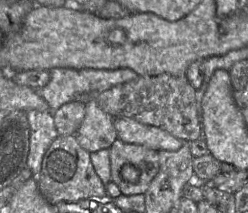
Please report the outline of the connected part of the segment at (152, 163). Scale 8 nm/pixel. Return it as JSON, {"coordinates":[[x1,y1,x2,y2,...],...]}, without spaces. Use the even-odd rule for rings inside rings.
{"coordinates":[[117,138,110,148,111,181,115,183,122,195,145,194,159,172,159,153,142,145,130,144],[131,164,141,171,136,184,126,182,122,169]]}

